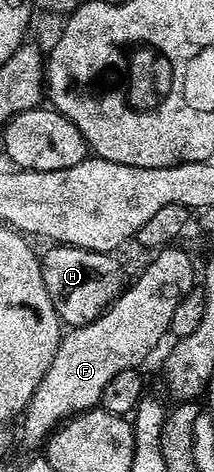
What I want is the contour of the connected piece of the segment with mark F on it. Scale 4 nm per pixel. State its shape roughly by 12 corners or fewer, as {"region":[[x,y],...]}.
{"region":[[160,248],[97,320],[62,334],[21,417],[42,446],[168,336],[197,285]]}

